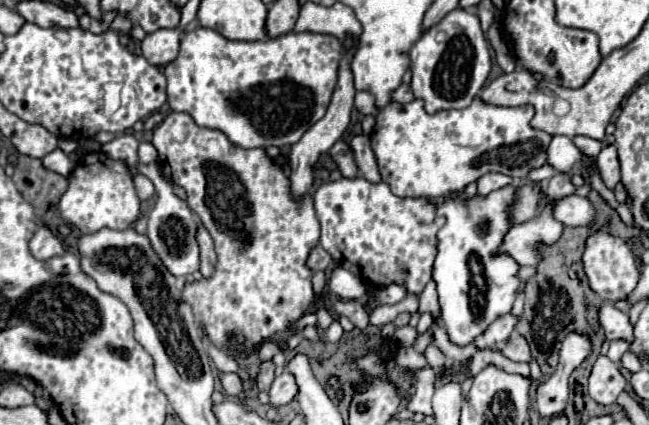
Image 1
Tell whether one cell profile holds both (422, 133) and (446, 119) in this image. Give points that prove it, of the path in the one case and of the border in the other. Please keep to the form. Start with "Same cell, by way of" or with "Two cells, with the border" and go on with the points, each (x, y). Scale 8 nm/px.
Same cell, by way of (430, 123)

